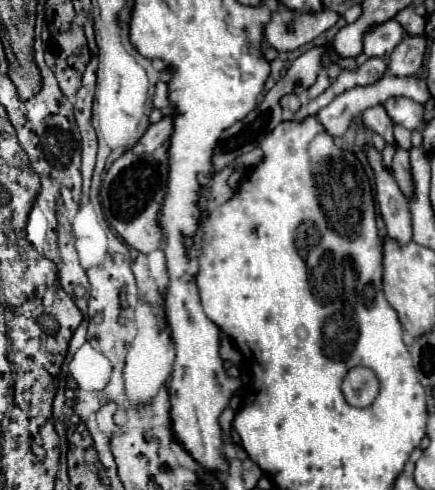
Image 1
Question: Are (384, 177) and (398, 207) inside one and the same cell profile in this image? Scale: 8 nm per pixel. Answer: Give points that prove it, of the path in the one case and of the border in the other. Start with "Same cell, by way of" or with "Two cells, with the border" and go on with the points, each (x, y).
Same cell, by way of (393, 192)

